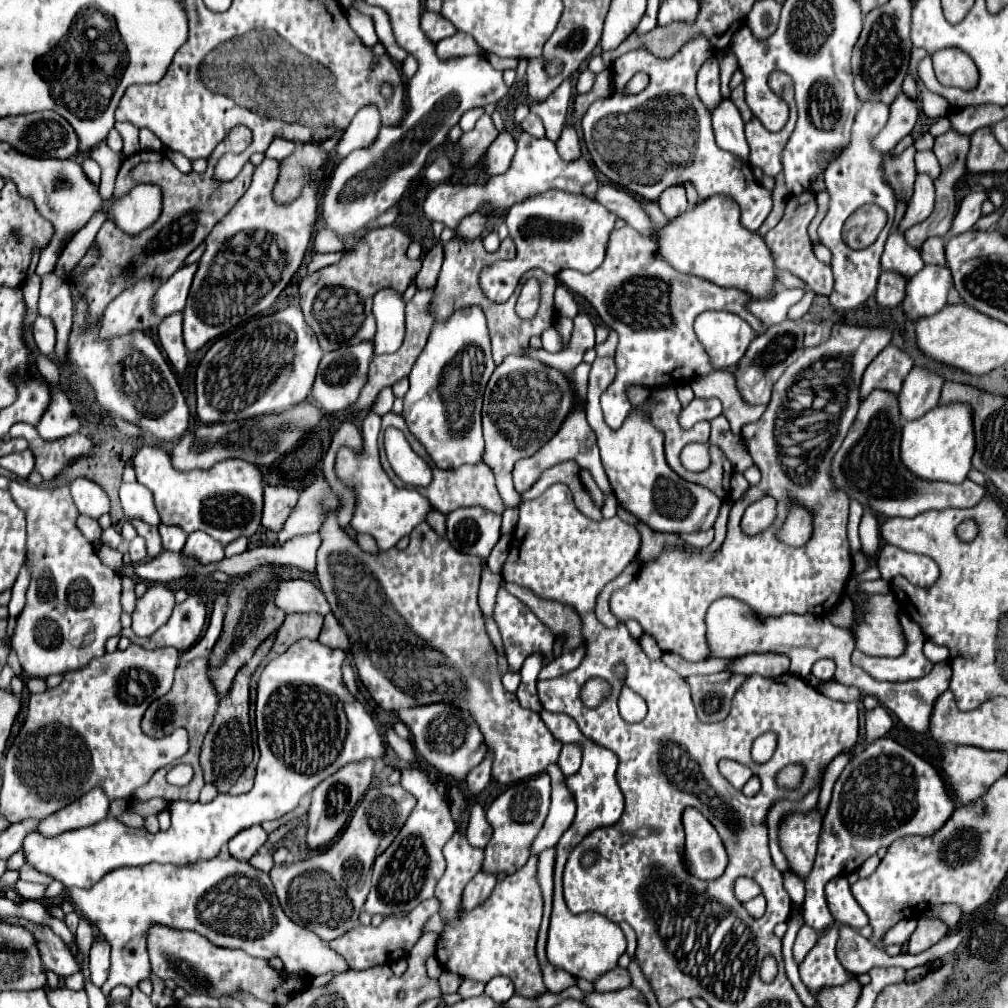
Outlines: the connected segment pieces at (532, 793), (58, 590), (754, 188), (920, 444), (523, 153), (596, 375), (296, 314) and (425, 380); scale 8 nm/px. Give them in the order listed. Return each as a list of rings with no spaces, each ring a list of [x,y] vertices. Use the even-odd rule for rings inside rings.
[[[541,773],[537,777],[511,785],[505,793],[501,793],[493,801],[493,805],[487,809],[487,821],[493,825],[493,837],[489,845],[485,847],[483,871],[495,873],[495,875],[501,875],[501,873],[511,875],[527,863],[531,855],[531,843],[541,831],[545,817],[547,817],[549,793],[551,793],[549,775]]]
[[[11,479],[9,493],[15,505],[27,513],[27,557],[31,563],[27,603],[17,619],[11,645],[23,665],[25,677],[45,679],[49,675],[65,675],[69,671],[77,671],[91,659],[105,655],[105,641],[121,633],[121,577],[101,563],[93,545],[81,535],[77,527],[79,511],[71,499],[69,485],[43,489]]]
[[[693,39],[669,61],[653,59],[653,55],[643,49],[635,49],[635,51],[621,55],[611,67],[613,81],[617,85],[617,93],[609,99],[597,99],[583,115],[581,125],[583,125],[585,145],[593,157],[595,167],[603,175],[607,175],[613,183],[617,183],[619,187],[625,187],[627,191],[633,191],[633,193],[645,197],[647,201],[657,201],[659,195],[667,187],[685,185],[685,183],[691,183],[703,201],[713,195],[729,195],[741,207],[741,223],[749,231],[757,231],[773,207],[771,191],[767,191],[765,187],[759,187],[749,165],[739,163],[729,151],[719,149],[715,143],[715,135],[713,135],[713,127],[711,127],[711,113],[707,107],[703,107],[703,103],[695,91],[697,71],[709,57],[713,57],[713,51],[711,51],[711,45],[707,43],[707,39]],[[639,71],[643,71],[651,77],[649,87],[637,95],[623,95],[621,89],[625,87],[625,81],[619,77],[633,77]]]
[[[963,403],[937,405],[935,411],[903,425],[901,461],[919,479],[963,483],[971,469],[973,451],[975,435],[971,431],[971,407],[963,407]]]
[[[521,133],[517,139],[517,151],[513,157],[513,163],[507,173],[491,177],[483,185],[449,185],[441,183],[437,185],[429,197],[425,199],[425,215],[431,221],[441,221],[449,229],[455,229],[463,217],[471,213],[499,213],[511,209],[515,203],[521,203],[529,197],[541,195],[545,191],[557,189],[557,191],[567,191],[575,195],[585,195],[589,199],[595,199],[597,189],[599,189],[599,179],[595,169],[585,161],[577,159],[575,163],[567,163],[559,157],[555,143],[549,141],[547,137],[535,139],[529,133]]]
[[[597,357],[591,365],[587,388],[587,421],[597,435],[597,443],[601,449],[603,469],[609,477],[609,483],[615,491],[617,501],[637,515],[643,523],[647,523],[653,531],[663,533],[693,533],[711,529],[723,501],[701,485],[693,485],[677,477],[665,461],[663,453],[663,433],[657,431],[649,417],[639,409],[633,409],[625,419],[621,429],[613,431],[601,417],[600,396],[613,382],[616,375],[616,364],[609,357]]]
[[[299,307],[251,319],[237,331],[219,337],[203,355],[195,373],[197,417],[203,423],[239,421],[283,411],[307,399],[323,351]]]
[[[479,307],[459,309],[445,323],[433,325],[429,341],[409,375],[411,387],[405,395],[403,417],[431,459],[445,457],[443,465],[447,465],[447,469],[483,461],[481,403],[493,369],[487,321]]]

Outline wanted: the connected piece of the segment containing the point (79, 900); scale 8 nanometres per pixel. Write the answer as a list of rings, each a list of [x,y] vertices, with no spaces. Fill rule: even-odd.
[[[215,857],[195,863],[195,867],[171,867],[157,863],[143,867],[119,867],[89,889],[67,889],[67,897],[111,945],[111,971],[107,983],[101,987],[103,995],[109,995],[115,985],[135,989],[141,979],[147,979],[151,963],[145,939],[151,923],[195,931],[207,937],[213,945],[243,949],[251,957],[279,957],[285,971],[291,973],[307,971],[317,977],[327,971],[341,973],[349,969],[345,959],[339,953],[329,951],[325,941],[321,941],[313,931],[295,925],[283,913],[267,873],[233,857]]]

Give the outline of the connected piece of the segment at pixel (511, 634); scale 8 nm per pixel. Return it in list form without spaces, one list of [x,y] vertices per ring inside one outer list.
[[[503,585],[497,593],[497,601],[495,601],[495,609],[493,609],[493,619],[501,631],[501,637],[503,637],[503,649],[505,649],[505,655],[509,659],[509,671],[515,671],[519,673],[521,667],[523,667],[523,661],[533,655],[533,653],[539,653],[545,657],[545,663],[551,663],[551,657],[553,657],[553,643],[555,643],[555,637],[551,635],[551,631],[547,631],[547,627],[543,627],[543,623],[539,619],[535,619],[535,615],[531,613],[529,607],[523,607],[523,603],[519,603],[519,599],[515,599],[513,595],[509,595]]]

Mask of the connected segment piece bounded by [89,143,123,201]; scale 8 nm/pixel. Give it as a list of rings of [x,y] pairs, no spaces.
[[[99,143],[95,149],[91,149],[89,157],[93,161],[99,163],[101,167],[101,185],[99,185],[99,193],[101,193],[101,199],[109,199],[111,193],[113,193],[113,183],[115,183],[115,175],[121,167],[121,161],[123,161],[123,153],[121,151],[111,151],[107,147],[107,143]]]

